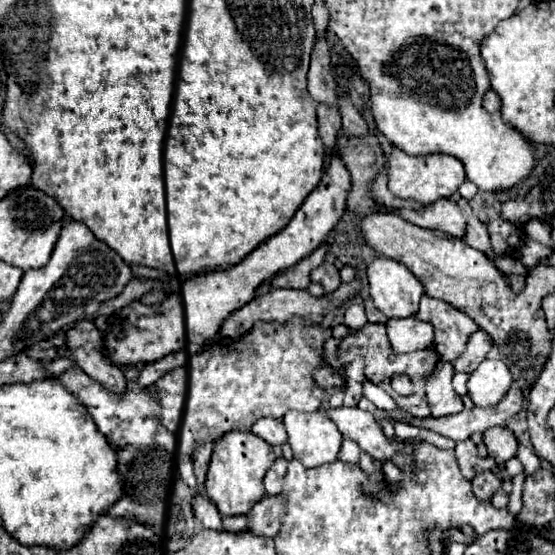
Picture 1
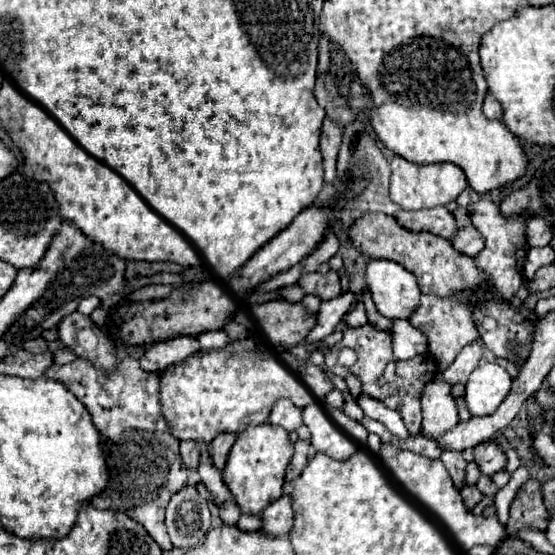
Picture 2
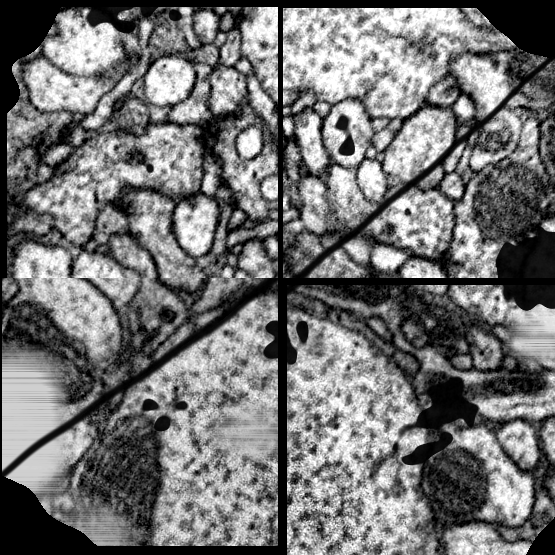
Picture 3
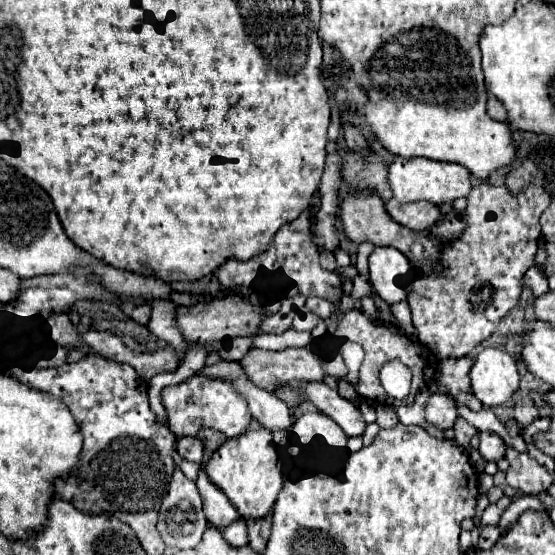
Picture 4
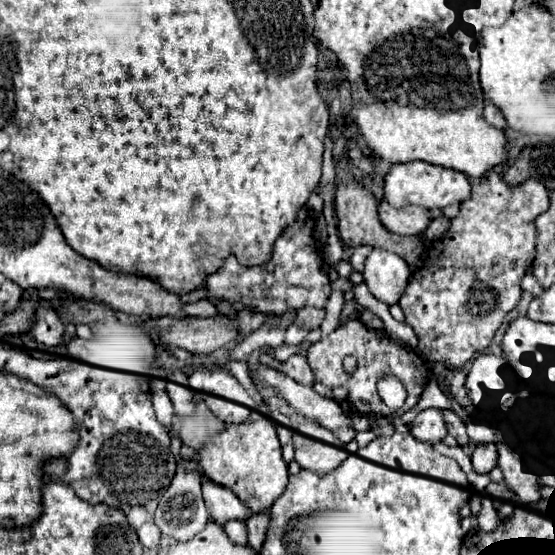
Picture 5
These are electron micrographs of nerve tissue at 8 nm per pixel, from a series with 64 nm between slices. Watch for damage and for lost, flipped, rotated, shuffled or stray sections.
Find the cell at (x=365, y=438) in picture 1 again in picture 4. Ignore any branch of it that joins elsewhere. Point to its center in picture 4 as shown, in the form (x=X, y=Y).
(x=329, y=402)

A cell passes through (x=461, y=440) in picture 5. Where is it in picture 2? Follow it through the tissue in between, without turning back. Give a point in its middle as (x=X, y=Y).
(x=454, y=460)

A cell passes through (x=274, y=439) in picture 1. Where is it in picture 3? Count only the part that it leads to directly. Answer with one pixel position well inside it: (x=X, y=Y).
(x=372, y=182)

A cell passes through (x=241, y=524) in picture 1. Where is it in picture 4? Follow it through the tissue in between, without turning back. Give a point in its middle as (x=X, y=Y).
(x=236, y=535)

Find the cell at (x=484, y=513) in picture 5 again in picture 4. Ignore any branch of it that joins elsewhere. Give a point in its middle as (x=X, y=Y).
(x=489, y=535)

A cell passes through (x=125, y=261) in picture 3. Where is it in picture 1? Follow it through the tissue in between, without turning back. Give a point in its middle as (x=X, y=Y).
(x=443, y=215)

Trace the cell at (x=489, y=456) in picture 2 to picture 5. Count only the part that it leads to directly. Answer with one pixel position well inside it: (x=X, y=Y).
(x=485, y=457)

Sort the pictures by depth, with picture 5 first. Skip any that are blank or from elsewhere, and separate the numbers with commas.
5, 4, 3, 2, 1

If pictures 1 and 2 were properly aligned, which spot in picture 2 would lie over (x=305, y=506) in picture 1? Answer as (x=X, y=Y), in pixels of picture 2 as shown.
(x=327, y=496)

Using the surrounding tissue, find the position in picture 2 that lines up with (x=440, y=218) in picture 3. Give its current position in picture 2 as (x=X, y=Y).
(x=186, y=412)

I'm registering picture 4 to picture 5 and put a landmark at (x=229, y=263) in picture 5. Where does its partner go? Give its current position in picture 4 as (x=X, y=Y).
(x=231, y=255)

